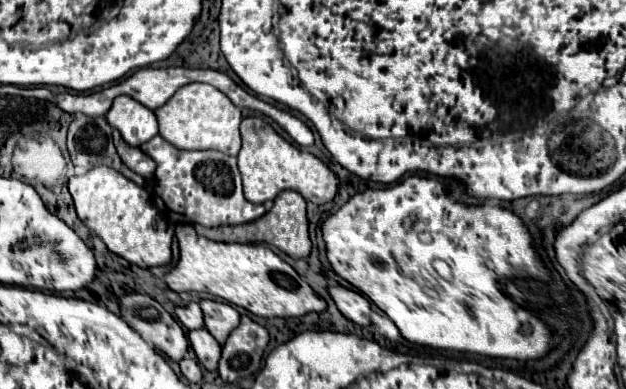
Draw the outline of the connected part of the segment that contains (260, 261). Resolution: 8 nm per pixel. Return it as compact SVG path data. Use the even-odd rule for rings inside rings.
M177 226L175 236L179 240L179 262L177 266L165 274L165 284L173 292L209 292L213 296L219 296L227 300L229 304L241 306L249 310L255 316L261 318L297 318L305 316L309 312L323 312L325 300L317 296L311 286L287 264L283 262L271 248L263 244L225 244L225 242L213 242L201 234L193 226Z

